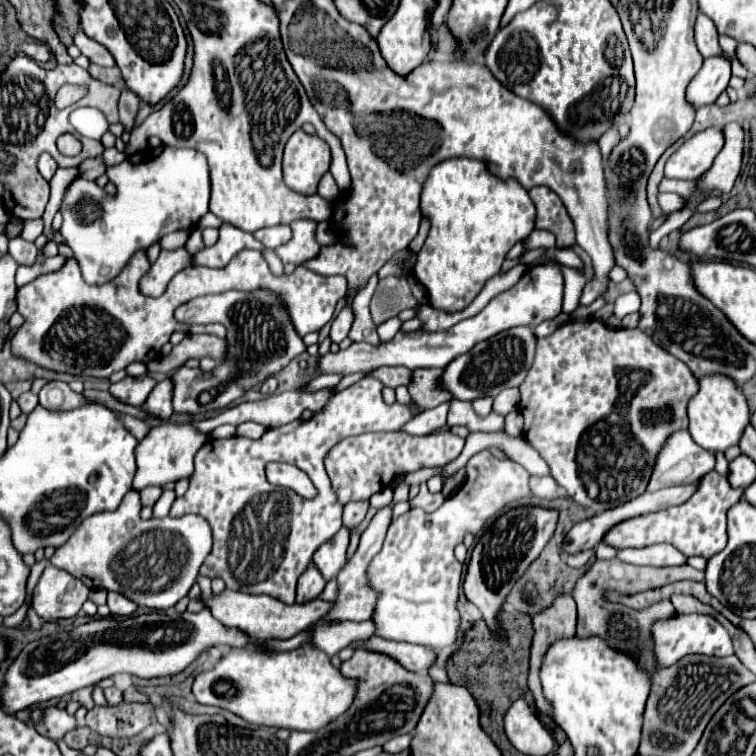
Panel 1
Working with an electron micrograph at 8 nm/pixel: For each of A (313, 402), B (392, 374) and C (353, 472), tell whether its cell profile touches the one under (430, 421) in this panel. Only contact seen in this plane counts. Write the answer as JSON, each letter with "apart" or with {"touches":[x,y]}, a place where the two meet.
{"A":"apart","B":"apart","C":{"touches":[420,435]}}

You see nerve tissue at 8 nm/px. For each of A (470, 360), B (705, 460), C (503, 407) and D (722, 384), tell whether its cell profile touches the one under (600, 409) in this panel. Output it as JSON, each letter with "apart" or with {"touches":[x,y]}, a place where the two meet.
{"A":{"touches":[532,364]},"B":{"touches":[659,453]},"C":{"touches":[519,397]},"D":{"touches":[689,401]}}

